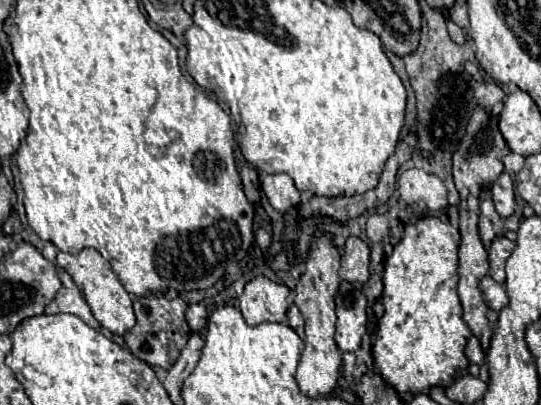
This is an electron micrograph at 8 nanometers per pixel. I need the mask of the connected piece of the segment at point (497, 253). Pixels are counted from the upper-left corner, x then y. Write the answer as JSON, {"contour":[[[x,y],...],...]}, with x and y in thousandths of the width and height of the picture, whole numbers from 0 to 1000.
{"contour":[[[921,583],[913,588],[909,607],[906,607],[906,632],[902,632],[902,647],[906,647],[906,667],[902,677],[917,691],[917,696],[932,696],[935,691],[935,672],[932,672],[932,652],[939,642],[939,632],[946,627],[950,617],[950,598],[939,593],[935,583]]]}

